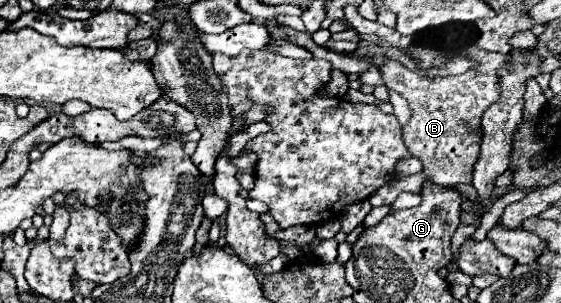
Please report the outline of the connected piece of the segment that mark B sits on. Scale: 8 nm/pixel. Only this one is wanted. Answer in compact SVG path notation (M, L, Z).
M468 46L466 50L460 50L460 54L466 54L478 62L476 68L468 70L462 76L428 80L392 60L380 68L386 86L406 98L412 108L412 118L402 128L402 140L410 154L422 160L426 178L438 186L472 182L472 166L478 160L482 138L480 134L470 132L470 128L480 128L480 118L484 110L500 98L498 70L508 64L508 56L486 52L478 46Z

